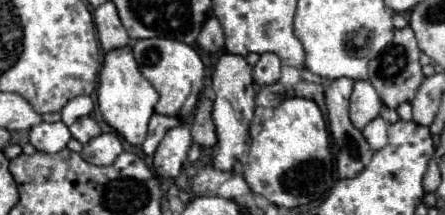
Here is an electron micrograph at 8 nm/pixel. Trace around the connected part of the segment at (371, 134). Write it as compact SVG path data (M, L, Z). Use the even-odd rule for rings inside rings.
M377 116L363 128L363 136L367 138L371 150L381 150L387 144L387 126L389 124L381 116Z

